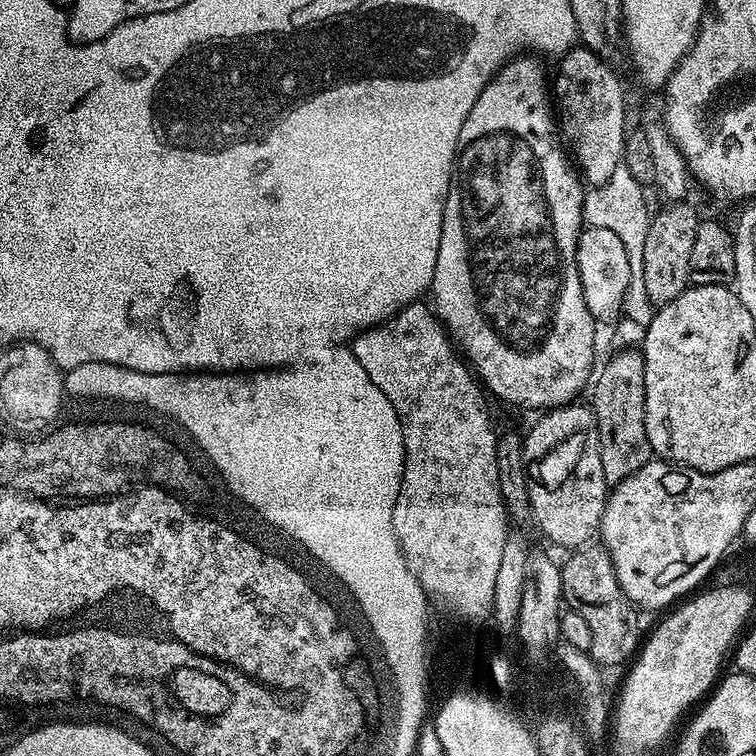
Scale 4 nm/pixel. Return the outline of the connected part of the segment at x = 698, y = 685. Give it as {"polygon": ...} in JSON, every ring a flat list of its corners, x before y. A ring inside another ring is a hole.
{"polygon":[[738,585,712,586,709,587,709,592,697,591,691,598,685,599,679,606,673,607,667,613,669,616,649,636,647,633,646,639,631,665,633,668,629,670,628,677,625,678,616,700,620,705,620,716,616,716,616,738,621,739,625,746,632,745,632,742,638,742,637,747,644,749,660,742,661,737,668,740,673,735,672,727,679,722,680,715,691,704,699,705,711,693,721,675,720,667,724,664,724,655,727,652,729,655,730,649,737,643,738,637,745,631,746,625,749,623,749,621,747,622,748,615,752,612,750,588]]}

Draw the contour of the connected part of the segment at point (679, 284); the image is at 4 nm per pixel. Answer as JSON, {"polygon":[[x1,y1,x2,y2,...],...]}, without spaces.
{"polygon":[[688,202,665,203,665,208,658,214,656,212,649,222,646,244,643,247,643,273,646,294,654,306,668,304,689,287,688,263,698,223,698,215,690,205]]}

